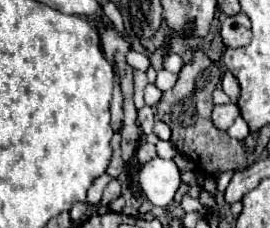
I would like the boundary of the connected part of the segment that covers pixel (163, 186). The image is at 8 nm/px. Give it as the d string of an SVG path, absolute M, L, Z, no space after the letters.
M154 158L140 168L138 182L154 206L168 206L180 186L180 170L174 160Z

